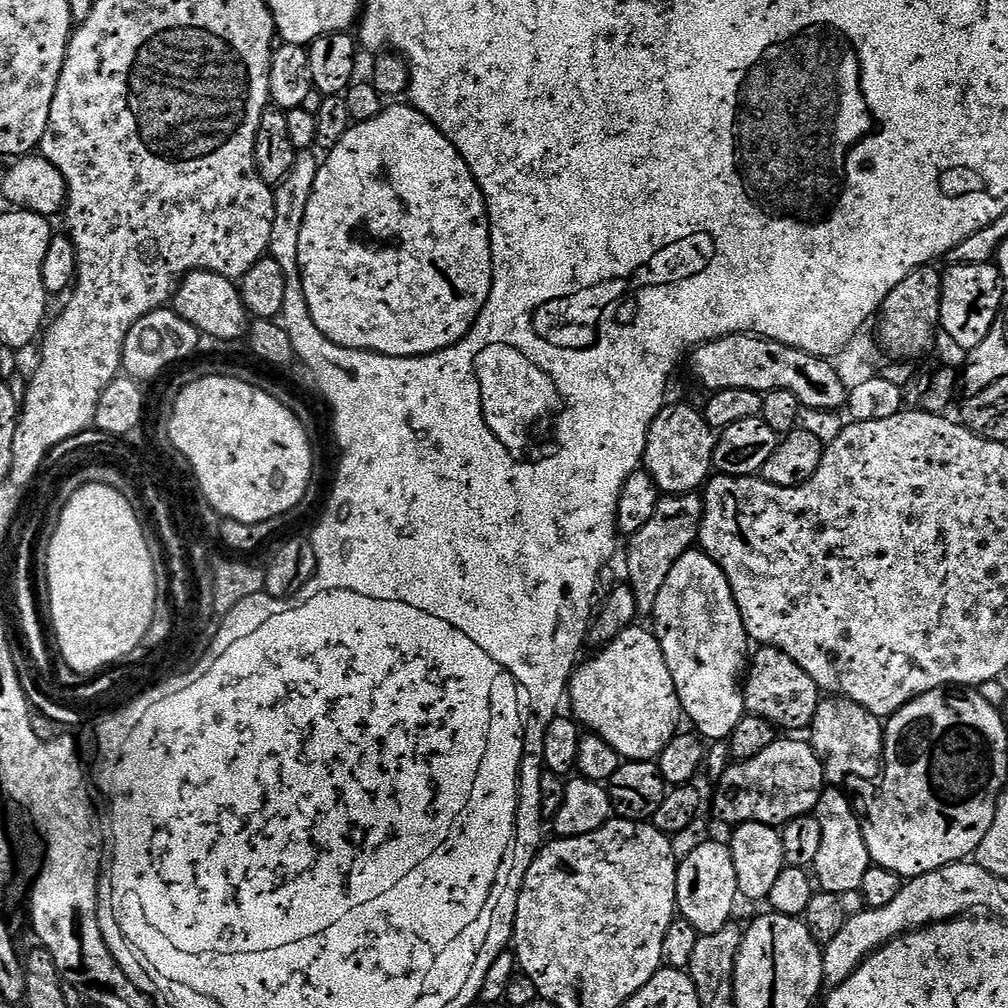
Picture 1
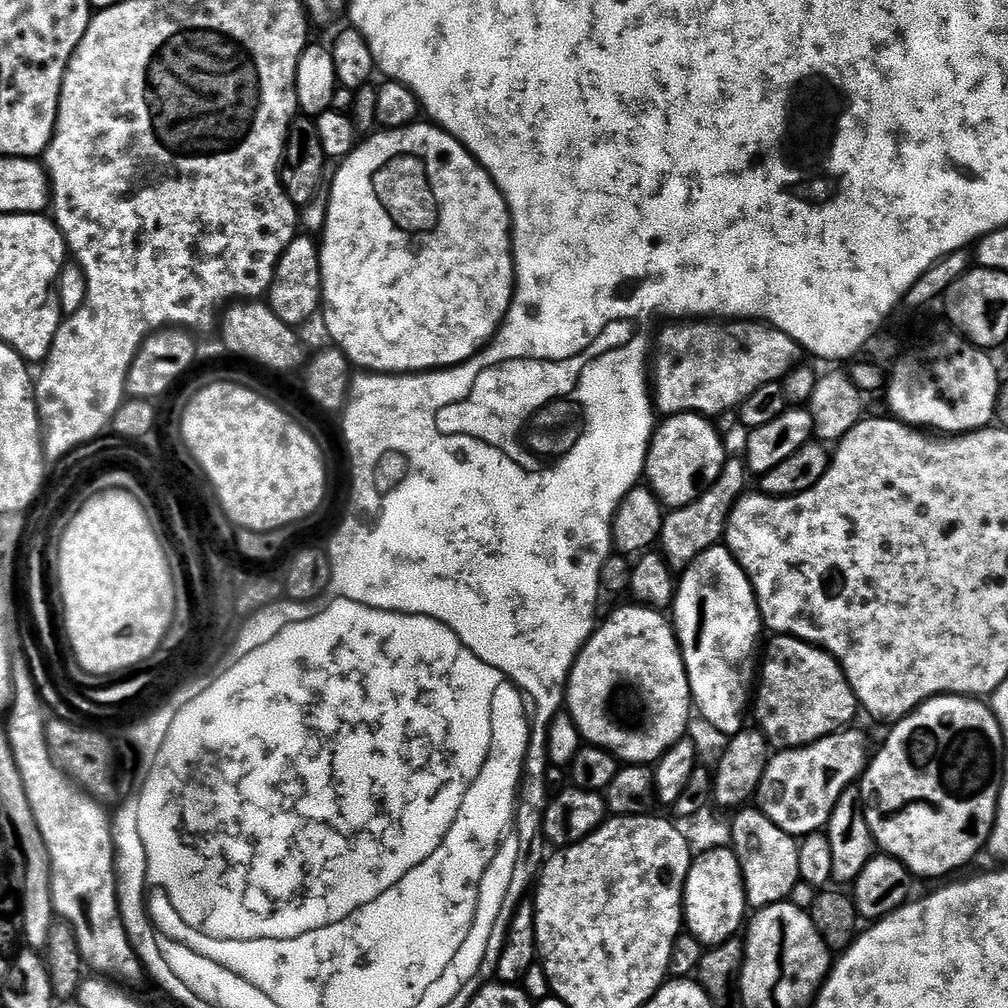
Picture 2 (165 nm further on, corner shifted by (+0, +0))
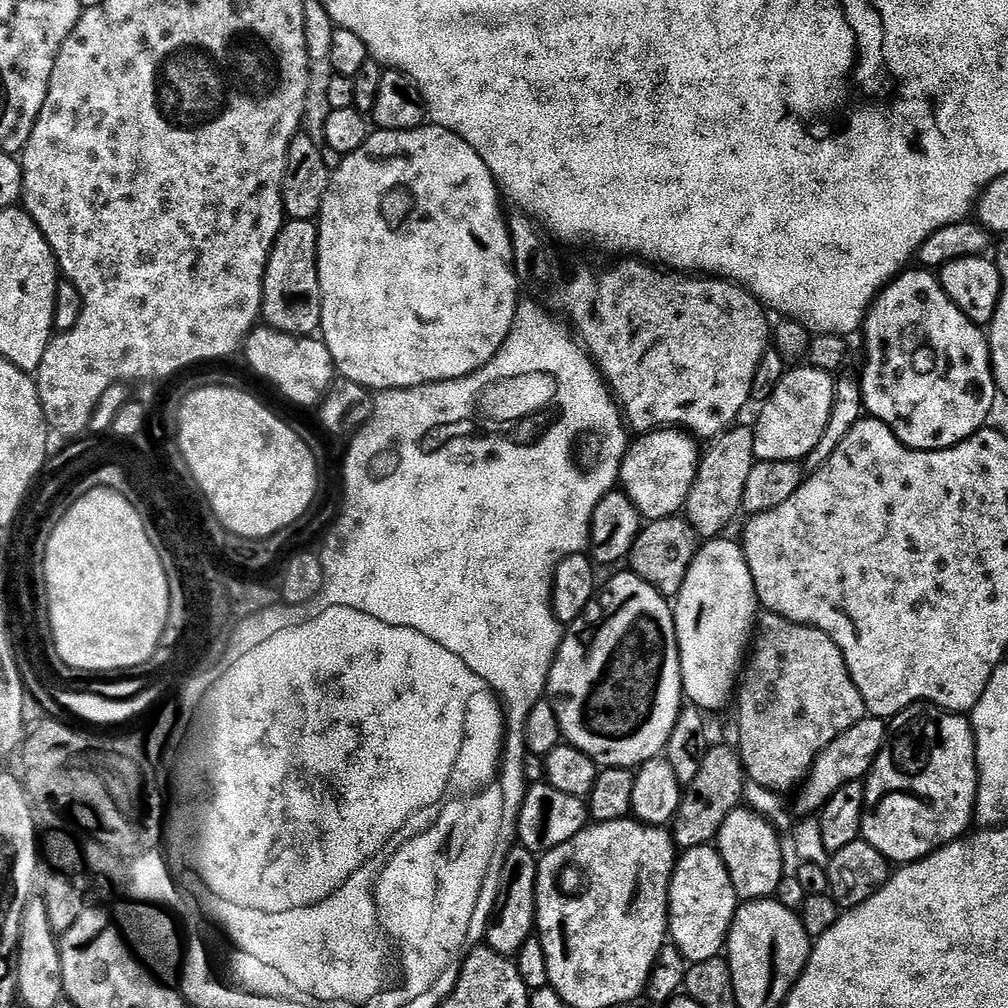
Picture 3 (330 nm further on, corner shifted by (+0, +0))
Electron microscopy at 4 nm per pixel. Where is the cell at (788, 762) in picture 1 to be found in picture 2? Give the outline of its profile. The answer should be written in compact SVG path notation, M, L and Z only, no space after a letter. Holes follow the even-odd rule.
M856 726L830 734L804 748L785 748L764 765L758 807L786 834L803 838L819 833L828 823L839 796L859 781L870 760L870 748Z

